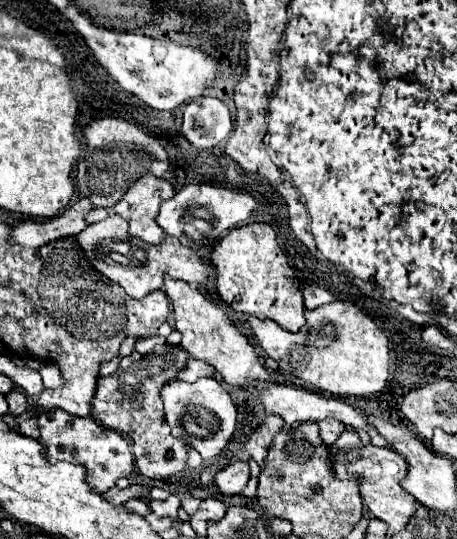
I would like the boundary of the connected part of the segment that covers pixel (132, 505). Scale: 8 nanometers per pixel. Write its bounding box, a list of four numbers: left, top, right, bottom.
[123,498,151,516]

